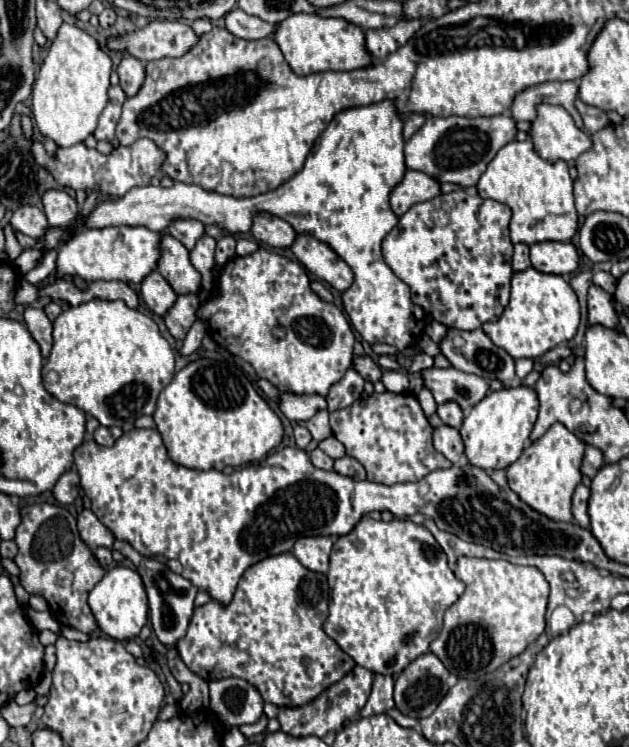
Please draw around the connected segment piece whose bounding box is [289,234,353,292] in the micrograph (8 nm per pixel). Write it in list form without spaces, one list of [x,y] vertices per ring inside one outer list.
[[[297,234],[289,250],[313,276],[325,280],[335,290],[345,292],[353,284],[353,270],[325,242],[309,234]]]

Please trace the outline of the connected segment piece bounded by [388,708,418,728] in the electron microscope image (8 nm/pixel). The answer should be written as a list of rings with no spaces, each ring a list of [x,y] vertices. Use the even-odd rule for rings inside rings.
[[[396,708],[391,709],[388,714],[401,726],[405,728],[414,728],[418,722],[416,718],[405,716]]]

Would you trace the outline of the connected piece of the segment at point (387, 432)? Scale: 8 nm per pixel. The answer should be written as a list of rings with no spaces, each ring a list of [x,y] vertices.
[[[385,390],[383,394],[373,392],[371,396],[363,392],[351,406],[331,412],[329,424],[333,436],[345,446],[347,456],[365,466],[371,482],[387,486],[399,482],[419,482],[433,470],[451,468],[451,462],[433,448],[433,426],[425,418],[417,396],[411,392],[395,394]]]

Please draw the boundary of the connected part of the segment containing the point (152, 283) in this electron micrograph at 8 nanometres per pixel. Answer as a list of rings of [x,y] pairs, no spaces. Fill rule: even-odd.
[[[153,270],[145,276],[145,280],[141,284],[140,297],[153,314],[165,316],[165,312],[175,304],[177,294],[169,286],[169,282],[157,270]]]

